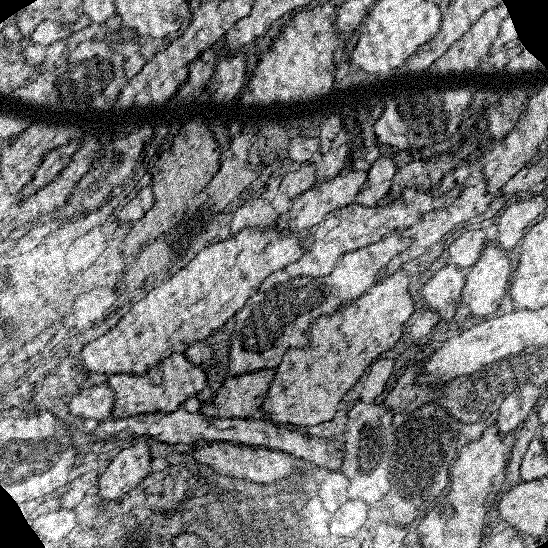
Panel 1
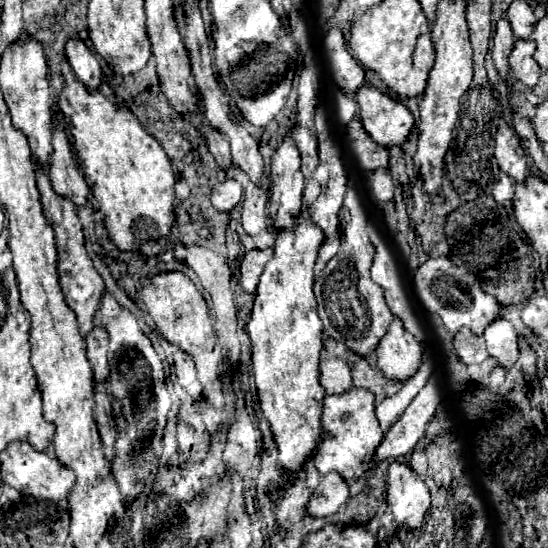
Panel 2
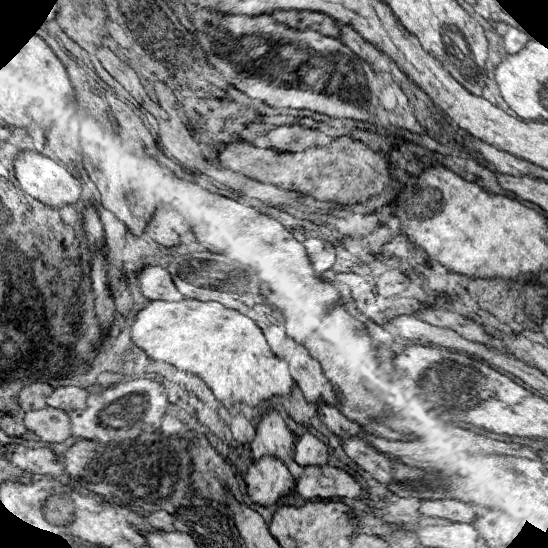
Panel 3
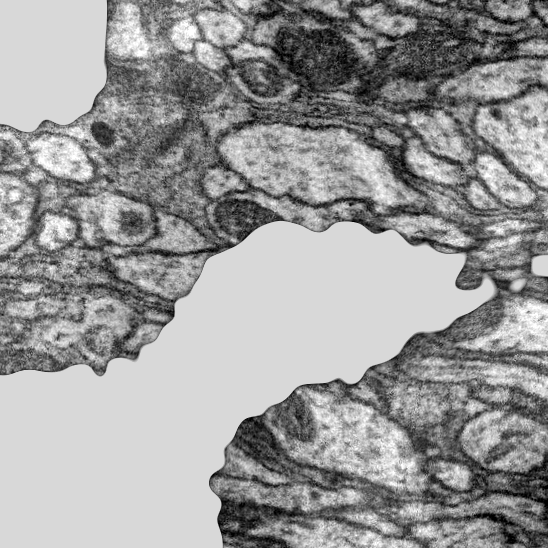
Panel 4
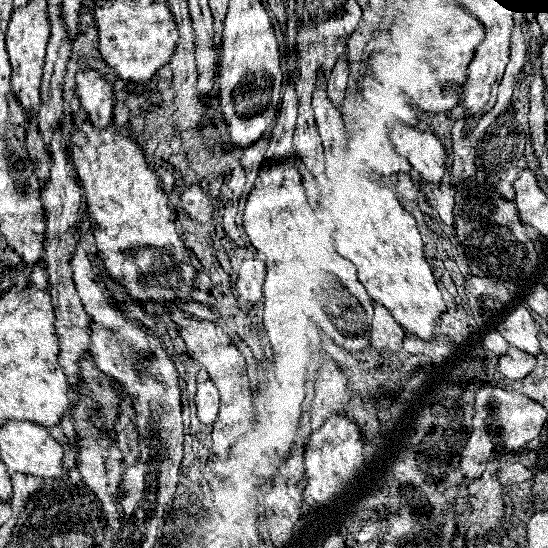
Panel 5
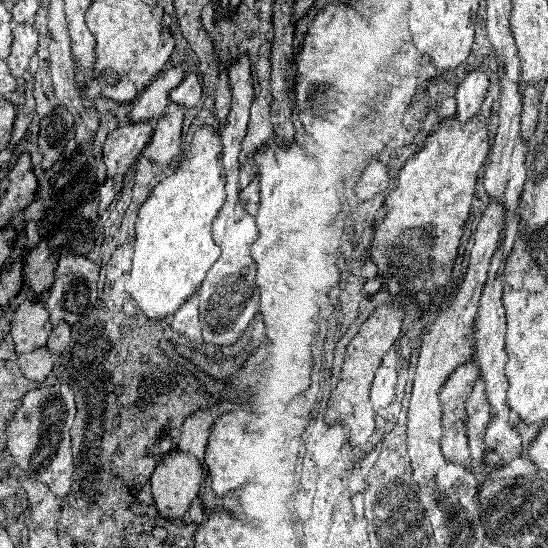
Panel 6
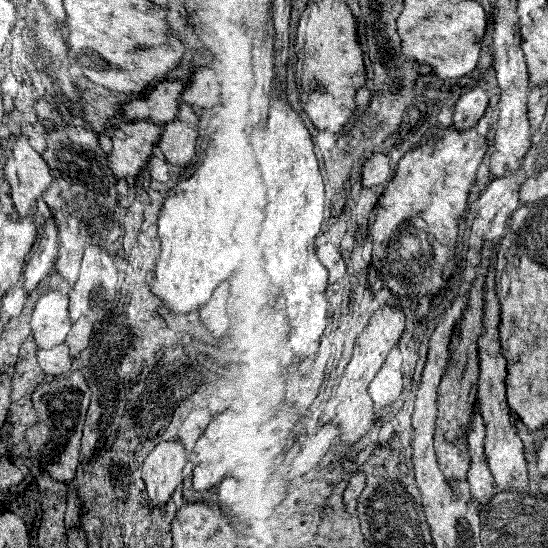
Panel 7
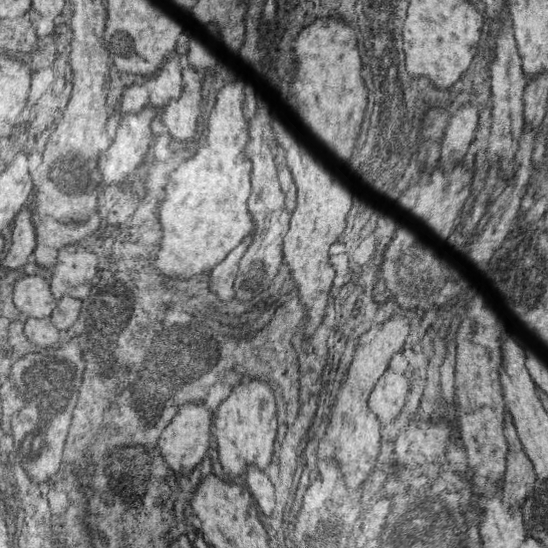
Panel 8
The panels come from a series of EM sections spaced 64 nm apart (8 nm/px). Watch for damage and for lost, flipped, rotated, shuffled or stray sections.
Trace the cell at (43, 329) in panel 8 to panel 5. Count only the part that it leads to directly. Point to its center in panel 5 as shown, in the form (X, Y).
(518, 364)

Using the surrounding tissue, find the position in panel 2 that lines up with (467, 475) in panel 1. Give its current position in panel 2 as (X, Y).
(538, 221)

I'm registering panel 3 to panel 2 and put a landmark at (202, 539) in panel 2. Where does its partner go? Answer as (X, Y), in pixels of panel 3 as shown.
(126, 42)

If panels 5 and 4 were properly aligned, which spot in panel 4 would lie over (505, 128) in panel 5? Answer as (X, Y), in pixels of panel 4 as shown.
(451, 50)

